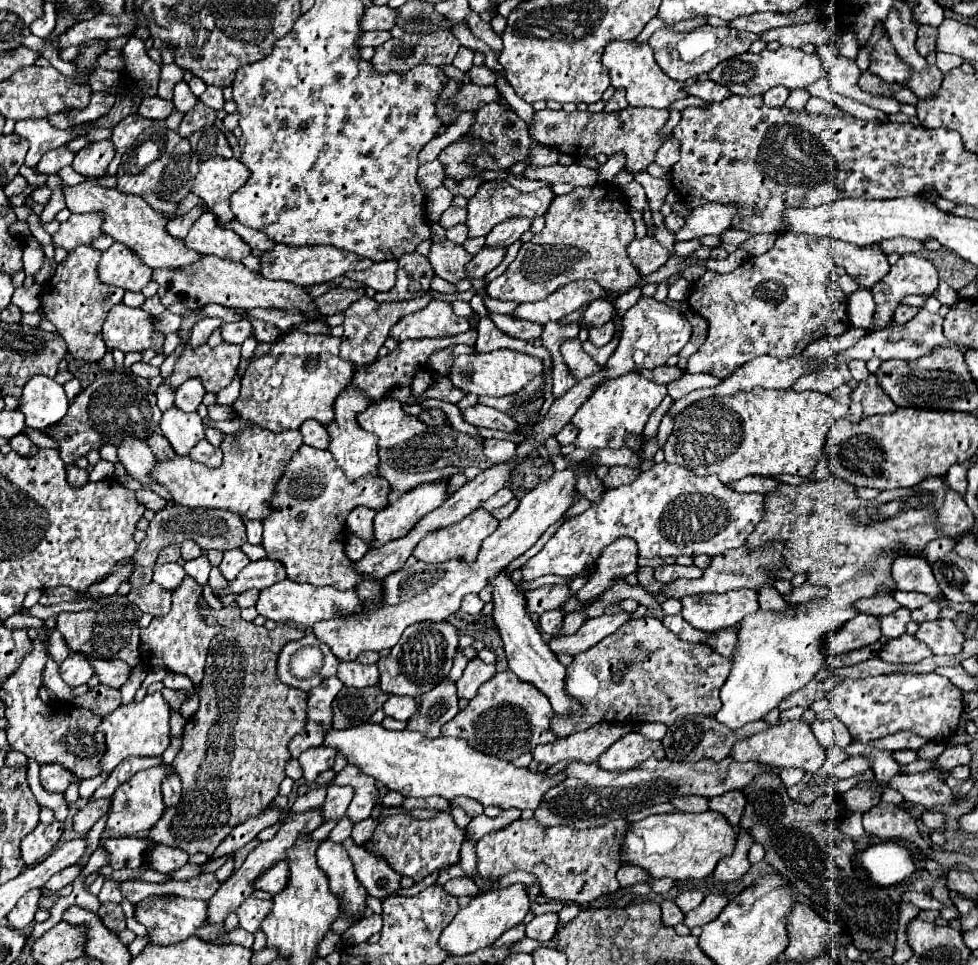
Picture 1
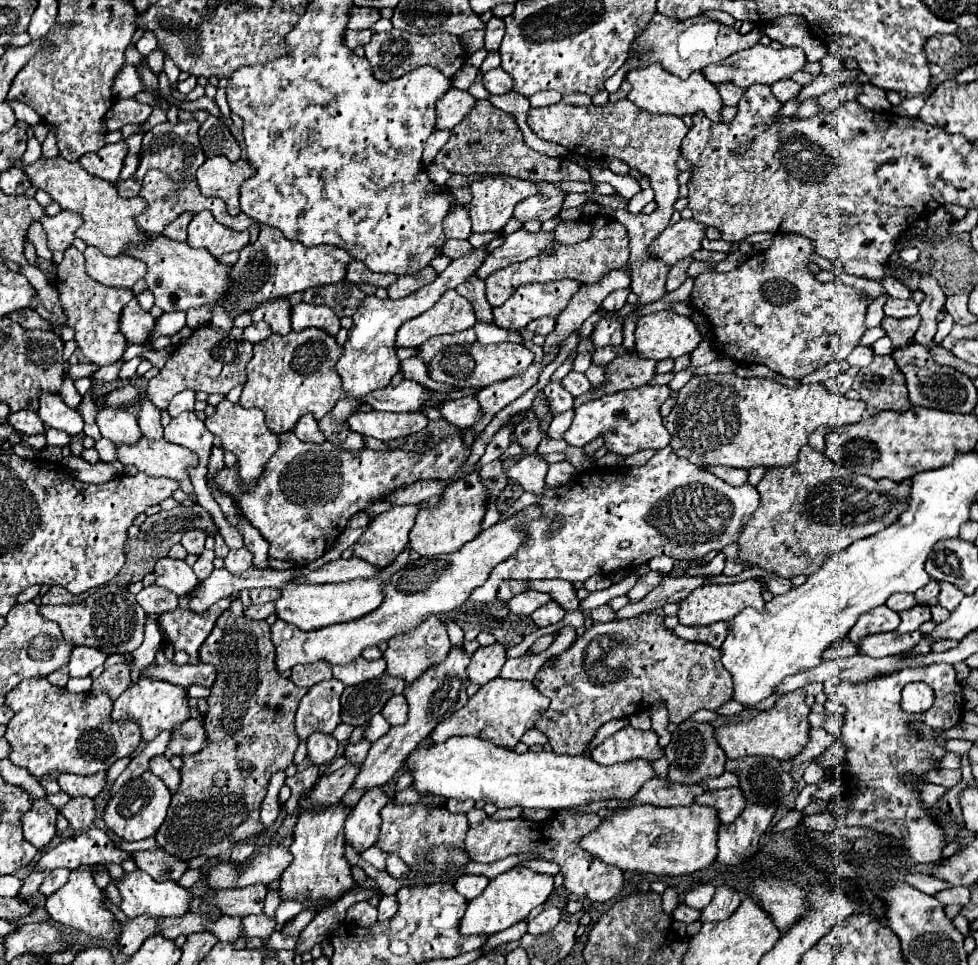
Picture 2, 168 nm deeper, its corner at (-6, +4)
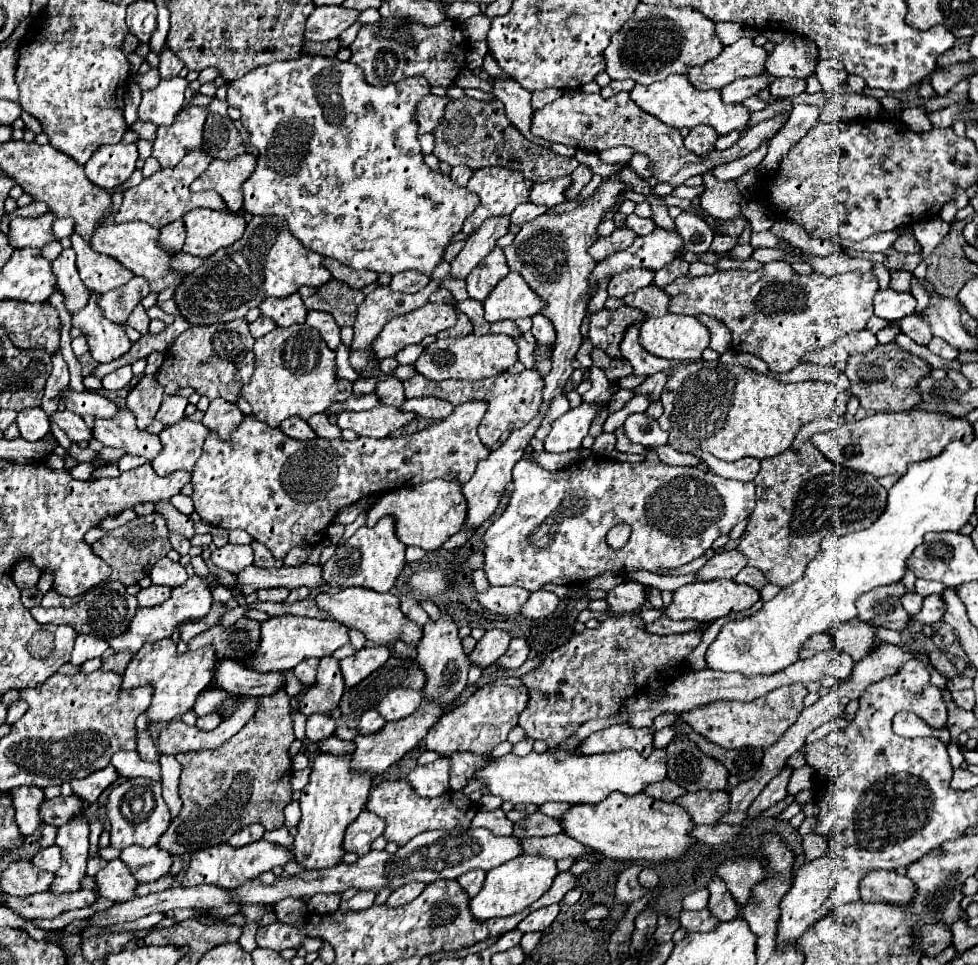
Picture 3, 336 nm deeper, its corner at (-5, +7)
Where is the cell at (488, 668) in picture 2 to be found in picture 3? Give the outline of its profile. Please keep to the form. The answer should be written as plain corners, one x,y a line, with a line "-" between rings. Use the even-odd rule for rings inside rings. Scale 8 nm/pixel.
492,629
492,631
486,631
486,635
476,643
474,651
470,653
470,663
486,669
490,667
492,663
496,663
508,649
510,645
510,635
502,629

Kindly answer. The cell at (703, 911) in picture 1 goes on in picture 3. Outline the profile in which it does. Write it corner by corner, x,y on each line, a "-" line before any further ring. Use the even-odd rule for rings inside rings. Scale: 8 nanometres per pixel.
714,879
708,885
710,891
710,901
708,901
708,909
710,913
718,919
718,921
730,921
734,919
740,911
738,911
738,903
734,903
732,895
728,893
728,887
724,885
724,881

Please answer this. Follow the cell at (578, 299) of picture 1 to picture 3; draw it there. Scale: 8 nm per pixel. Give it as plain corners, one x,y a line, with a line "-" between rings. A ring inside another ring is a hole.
514,271
504,277
496,285
496,289
490,293
488,301
484,301
486,321
506,321
506,319
518,319
518,317
532,317
540,313
548,303
538,297
530,285

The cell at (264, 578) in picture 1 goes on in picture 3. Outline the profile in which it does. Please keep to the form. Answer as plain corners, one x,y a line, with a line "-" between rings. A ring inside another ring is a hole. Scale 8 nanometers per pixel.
208,573
208,577
200,577
200,575
194,575
190,577
184,585
180,587
174,587
172,589
172,597
162,603
162,605
156,605
156,607
144,607
144,609
138,609
134,621
130,623
130,629
112,639
110,641
110,649
114,653
118,651
130,651
130,653
138,653
144,643
156,643
156,641
162,641
162,639
168,639
172,637
176,625
180,621
186,621
186,619
202,619
208,615
208,609
210,609
210,601
212,601
212,589
210,585
212,583
218,583
218,577
214,573

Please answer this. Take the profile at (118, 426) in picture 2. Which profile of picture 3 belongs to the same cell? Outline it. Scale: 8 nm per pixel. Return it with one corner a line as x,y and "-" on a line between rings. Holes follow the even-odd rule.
66,391
62,395
62,399
66,401
66,409
78,415
92,415
96,419
114,419
118,415
118,407
108,401
106,397
94,393
94,391
82,391
82,393
72,393

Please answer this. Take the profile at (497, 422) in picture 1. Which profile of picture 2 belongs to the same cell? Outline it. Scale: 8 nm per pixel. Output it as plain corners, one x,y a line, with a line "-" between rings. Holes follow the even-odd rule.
475,396
447,400
447,402
439,404
437,408
439,408
443,420
447,420
449,424
453,424
457,428
469,428
481,418
481,410
479,410

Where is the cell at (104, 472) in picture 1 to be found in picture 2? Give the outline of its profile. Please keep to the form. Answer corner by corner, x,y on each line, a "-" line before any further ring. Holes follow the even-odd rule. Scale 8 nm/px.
99,438
99,440
95,440
95,450
99,452
99,456
101,456
103,462
117,460
117,458
115,458
115,446
113,446
113,442
107,440
107,438

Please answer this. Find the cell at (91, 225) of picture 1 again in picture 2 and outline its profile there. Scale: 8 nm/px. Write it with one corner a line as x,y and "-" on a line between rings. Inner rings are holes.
59,212
55,216
43,216
39,222
45,228
49,250
65,252
75,240
75,230
81,226
81,216
77,216
77,212

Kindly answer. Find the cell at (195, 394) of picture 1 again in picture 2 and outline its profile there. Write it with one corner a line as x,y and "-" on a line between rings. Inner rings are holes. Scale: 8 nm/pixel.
183,390
179,392
167,406
167,414
171,418
175,418
179,412
185,412
185,410
193,410
193,404
195,404
195,392
193,390

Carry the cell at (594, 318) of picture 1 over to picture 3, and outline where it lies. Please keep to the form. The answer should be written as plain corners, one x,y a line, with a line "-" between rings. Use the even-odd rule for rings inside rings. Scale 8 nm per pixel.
632,269
628,273
620,273
620,277
610,279
608,297
626,297
642,287
652,285
652,281
654,281
654,273
648,269

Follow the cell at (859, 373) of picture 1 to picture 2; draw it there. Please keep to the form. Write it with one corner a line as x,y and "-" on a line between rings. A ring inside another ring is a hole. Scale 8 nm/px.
857,346
857,348
847,356
847,362
849,362
851,366
857,366
857,368
867,366
871,360
873,360
873,350
871,350
871,346

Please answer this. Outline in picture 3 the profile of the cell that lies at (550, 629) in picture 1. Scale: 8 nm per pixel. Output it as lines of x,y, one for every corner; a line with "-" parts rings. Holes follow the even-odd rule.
536,591
530,595
530,599
524,603
522,615
528,619
544,619
548,617
556,607
558,607
560,599
554,593
546,593
546,591

